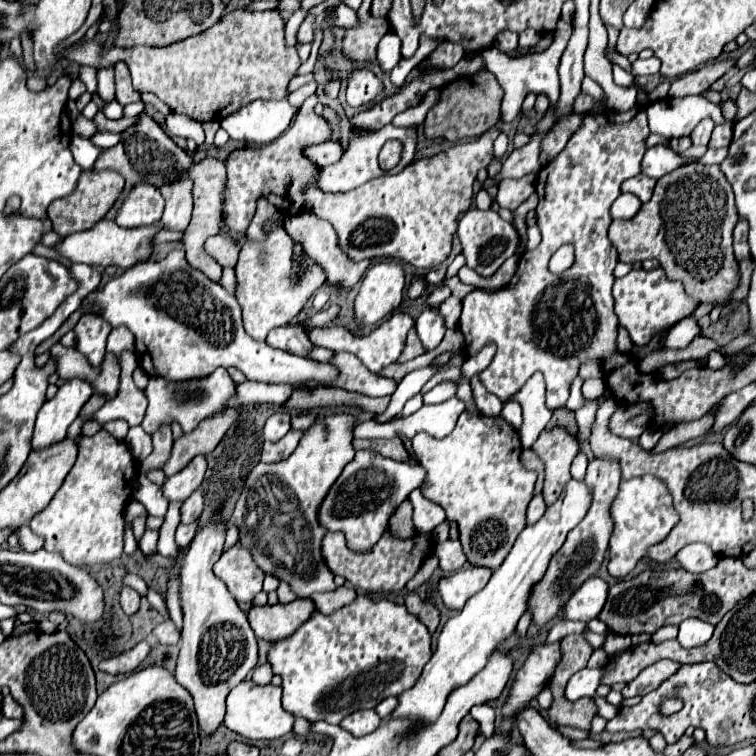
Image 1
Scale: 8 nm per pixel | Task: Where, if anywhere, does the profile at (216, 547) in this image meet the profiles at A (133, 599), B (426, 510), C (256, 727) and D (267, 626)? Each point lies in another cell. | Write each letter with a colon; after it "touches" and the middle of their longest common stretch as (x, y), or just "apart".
A: apart
B: apart
C: touches (226, 698)
D: touches (250, 627)

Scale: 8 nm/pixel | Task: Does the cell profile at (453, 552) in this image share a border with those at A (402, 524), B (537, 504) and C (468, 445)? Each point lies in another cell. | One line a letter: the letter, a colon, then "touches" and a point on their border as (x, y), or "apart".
A: apart
B: apart
C: touches (462, 551)

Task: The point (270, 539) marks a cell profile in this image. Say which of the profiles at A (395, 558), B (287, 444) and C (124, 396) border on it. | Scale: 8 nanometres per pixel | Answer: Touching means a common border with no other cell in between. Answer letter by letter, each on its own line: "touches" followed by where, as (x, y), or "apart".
A: touches (322, 558)
B: touches (285, 457)
C: apart

